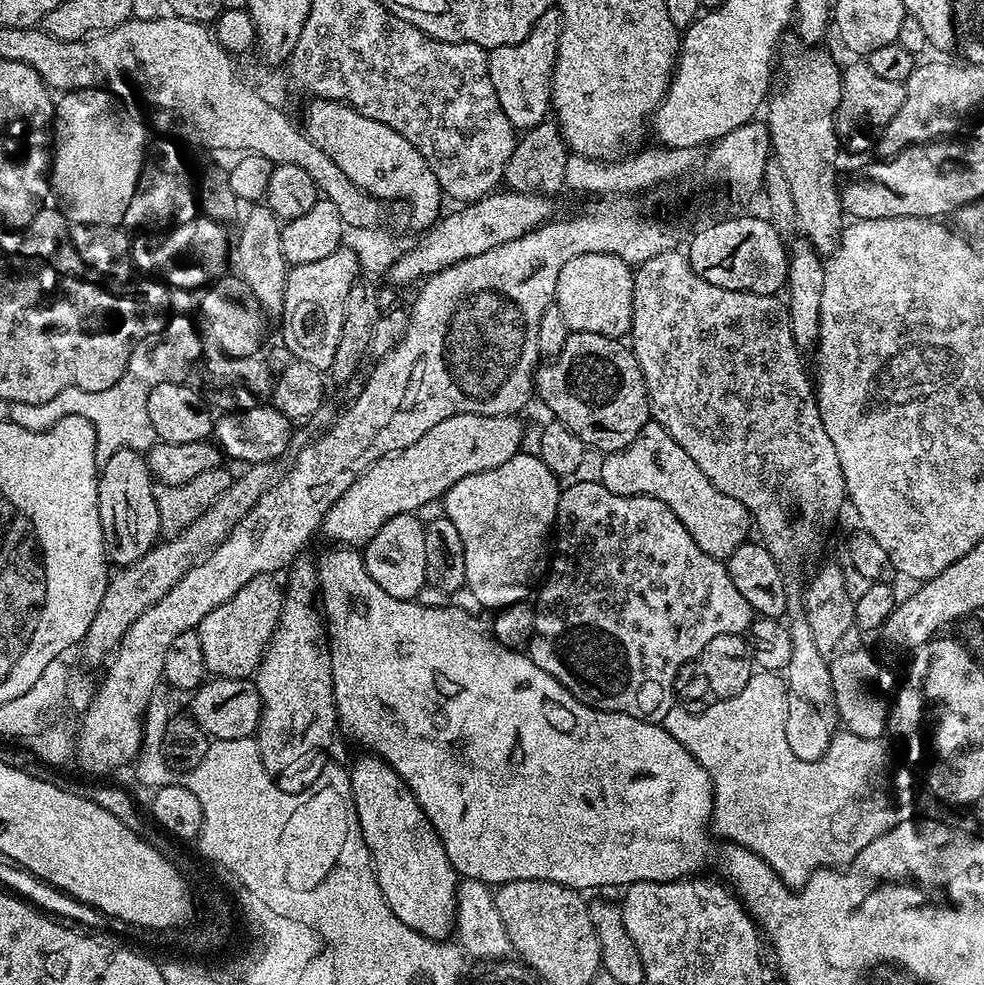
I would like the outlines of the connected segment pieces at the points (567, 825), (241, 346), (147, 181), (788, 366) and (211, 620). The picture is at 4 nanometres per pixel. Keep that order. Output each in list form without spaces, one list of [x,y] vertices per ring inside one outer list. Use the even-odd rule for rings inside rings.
[[[332,546],[329,552],[322,553],[320,560],[318,559],[316,564],[316,578],[318,581],[318,600],[322,605],[323,619],[326,621],[326,644],[332,653],[332,689],[336,699],[336,718],[339,731],[343,735],[345,732],[350,739],[357,740],[364,747],[361,749],[367,750],[371,755],[378,756],[384,760],[399,774],[402,782],[406,782],[406,786],[414,794],[418,806],[422,806],[426,818],[430,818],[438,838],[444,844],[444,849],[450,858],[450,862],[455,866],[457,873],[461,877],[470,880],[481,880],[483,884],[489,886],[499,886],[518,879],[538,879],[564,884],[577,890],[585,890],[584,888],[616,888],[619,884],[627,886],[637,884],[638,882],[670,882],[671,880],[692,878],[697,874],[703,873],[700,871],[715,858],[717,841],[710,831],[710,821],[712,819],[712,783],[710,782],[710,774],[693,758],[690,750],[686,750],[686,746],[682,746],[682,742],[678,742],[678,738],[674,738],[660,724],[651,724],[649,720],[630,718],[626,714],[618,714],[617,712],[600,712],[597,708],[586,706],[581,700],[574,698],[570,694],[570,690],[566,690],[566,686],[562,686],[562,682],[558,682],[553,676],[546,674],[546,670],[538,667],[533,662],[531,656],[515,648],[503,648],[486,631],[485,625],[483,628],[476,621],[477,617],[471,612],[461,608],[422,606],[415,599],[399,600],[390,594],[386,594],[386,590],[382,590],[382,586],[378,586],[378,582],[374,582],[374,578],[370,578],[370,574],[366,574],[364,557],[355,547]]]
[[[225,274],[203,293],[200,300],[198,327],[200,338],[209,349],[230,357],[253,356],[260,351],[266,317],[261,312],[259,300],[251,293],[250,286],[239,275]]]
[[[160,138],[156,145],[147,149],[144,166],[134,190],[134,198],[130,198],[130,206],[126,217],[127,223],[137,224],[140,230],[168,230],[177,224],[185,224],[196,219],[198,215],[198,184],[194,172],[188,169],[184,156],[180,153],[181,145],[172,138]]]
[[[669,250],[662,254],[654,254],[654,258],[646,258],[646,262],[635,265],[632,281],[634,282],[634,306],[632,307],[632,331],[630,333],[630,347],[638,358],[638,366],[642,366],[642,374],[646,378],[646,390],[648,391],[648,405],[652,411],[651,419],[662,425],[694,458],[698,470],[722,490],[722,494],[730,494],[730,498],[738,498],[742,506],[752,515],[755,531],[760,531],[759,543],[783,568],[785,573],[792,574],[808,560],[824,544],[824,535],[832,528],[840,507],[845,507],[846,493],[844,479],[842,478],[842,466],[838,466],[838,453],[834,450],[834,442],[830,442],[830,434],[822,426],[820,411],[816,405],[816,393],[810,372],[804,369],[805,357],[799,346],[794,342],[794,334],[790,330],[790,314],[785,301],[779,295],[763,296],[753,292],[739,292],[738,290],[726,290],[722,286],[710,286],[706,278],[698,278],[690,266],[687,255],[683,251]]]
[[[258,574],[234,594],[234,598],[226,598],[222,606],[210,610],[206,618],[202,618],[198,629],[200,642],[202,644],[202,658],[204,667],[213,677],[216,678],[238,678],[239,680],[251,677],[255,673],[257,666],[260,665],[260,659],[264,656],[264,650],[268,647],[270,638],[278,624],[284,593],[282,591],[281,581],[276,581],[277,577],[272,574]]]

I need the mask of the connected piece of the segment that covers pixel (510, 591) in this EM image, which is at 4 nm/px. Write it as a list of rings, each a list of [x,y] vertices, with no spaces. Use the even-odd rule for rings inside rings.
[[[517,454],[510,458],[510,462],[502,462],[502,466],[494,470],[482,470],[454,482],[442,497],[443,515],[454,522],[454,527],[462,538],[462,554],[466,554],[465,585],[474,593],[474,598],[478,598],[480,607],[484,610],[499,610],[527,601],[546,568],[550,533],[556,523],[558,498],[562,489],[558,477],[540,461],[539,455],[524,455]]]

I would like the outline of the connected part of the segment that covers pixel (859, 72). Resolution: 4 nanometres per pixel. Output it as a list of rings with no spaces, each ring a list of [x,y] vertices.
[[[856,62],[860,64],[852,64],[849,68],[843,69],[842,75],[842,98],[838,102],[838,110],[836,111],[836,132],[840,136],[840,143],[845,149],[848,148],[852,152],[864,152],[868,147],[875,145],[878,138],[886,130],[886,126],[890,126],[890,122],[894,118],[894,114],[898,114],[898,110],[902,110],[902,102],[904,101],[904,85],[898,82],[889,82],[886,78],[882,78],[878,74],[874,74],[874,70],[870,70],[870,66],[866,62]]]

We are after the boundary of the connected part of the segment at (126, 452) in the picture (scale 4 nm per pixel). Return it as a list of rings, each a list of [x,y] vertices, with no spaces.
[[[123,448],[122,450],[118,450],[118,454],[110,454],[110,458],[103,461],[102,467],[99,469],[96,485],[98,486],[98,518],[102,522],[104,549],[108,551],[109,561],[116,566],[123,566],[125,564],[133,564],[134,562],[138,562],[138,558],[142,558],[144,555],[146,555],[146,553],[154,547],[157,541],[161,539],[158,506],[156,505],[156,499],[154,498],[154,481],[152,478],[152,472],[148,469],[147,459],[145,459],[141,453],[133,450],[133,448]]]

